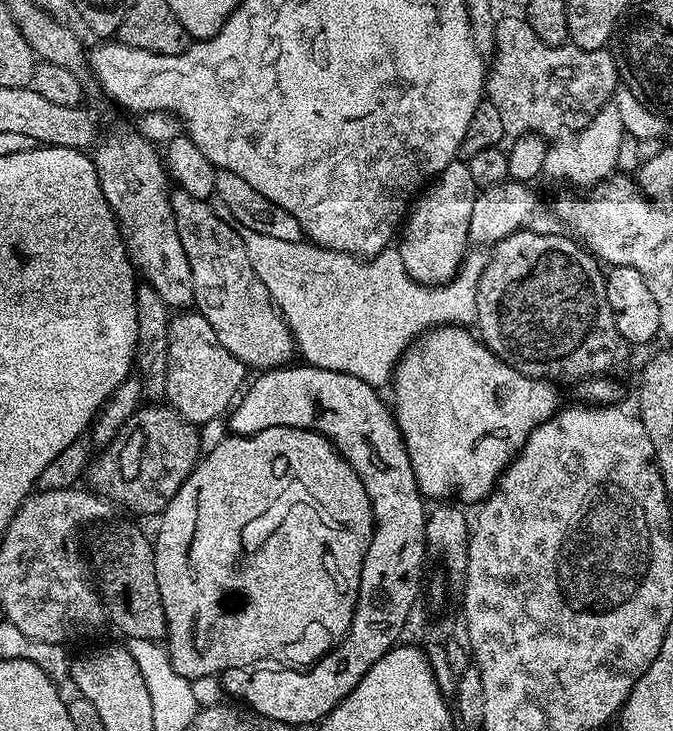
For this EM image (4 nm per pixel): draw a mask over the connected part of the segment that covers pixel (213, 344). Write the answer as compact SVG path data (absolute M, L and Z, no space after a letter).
M184 310L172 316L164 396L182 419L190 424L205 426L220 415L223 417L245 387L244 375L244 363L234 358L222 342L218 342L218 334L214 334L210 322L206 322L199 311Z

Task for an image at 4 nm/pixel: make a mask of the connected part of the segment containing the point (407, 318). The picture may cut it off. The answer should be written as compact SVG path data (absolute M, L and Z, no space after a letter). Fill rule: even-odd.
M240 228L239 233L242 242L246 246L246 254L250 254L250 266L254 266L254 274L258 274L262 286L266 286L266 290L270 294L272 303L280 309L280 314L288 324L288 329L291 330L292 337L296 339L296 347L299 355L302 357L303 363L313 364L316 368L334 370L342 374L350 374L354 378L362 378L362 382L366 382L372 388L380 390L383 389L383 384L385 387L391 381L396 370L396 363L400 361L404 352L421 334L427 332L429 328L438 328L441 325L468 326L476 319L480 279L489 258L487 251L469 251L460 263L460 269L456 271L456 275L451 280L447 280L444 284L430 285L419 284L417 280L410 278L406 266L402 266L402 258L399 251L392 246L385 248L383 252L380 252L376 256L361 258L359 256L351 256L345 252L336 252L332 248L322 248L320 245L311 243L307 239L302 239L298 242L282 242L279 238L270 238L267 234L258 234L258 230L250 230L249 228Z

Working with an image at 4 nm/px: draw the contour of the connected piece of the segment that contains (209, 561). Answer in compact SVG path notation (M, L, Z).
M270 426L266 430L262 430L253 436L237 436L228 434L225 440L220 440L212 449L205 451L201 455L195 470L186 478L186 482L182 482L182 486L178 490L178 494L174 494L174 498L170 498L170 502L165 506L162 515L159 517L160 529L157 530L156 536L154 532L154 566L156 567L156 577L158 578L158 594L162 594L162 610L166 614L166 622L168 630L166 633L166 647L174 670L178 670L178 674L182 674L187 680L199 682L207 676L212 678L219 677L220 673L230 670L231 668L251 668L259 665L261 662L275 662L280 666L311 666L316 661L321 660L327 652L332 651L344 636L348 633L348 627L352 621L352 612L356 608L356 599L360 593L360 563L364 561L364 555L369 544L372 543L372 503L366 494L366 486L362 486L362 482L358 478L358 474L350 466L350 462L341 456L339 450L329 442L320 432L312 432L308 428L291 428L290 426Z

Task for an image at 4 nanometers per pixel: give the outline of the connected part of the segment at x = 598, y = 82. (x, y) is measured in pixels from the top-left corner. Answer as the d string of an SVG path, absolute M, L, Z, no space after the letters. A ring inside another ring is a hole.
M501 15L497 19L495 51L486 72L486 98L498 109L502 126L509 137L535 134L545 138L560 138L577 132L613 99L617 87L616 63L611 52L604 48L580 49L571 42L550 46L542 42L534 30L530 30L523 15Z

